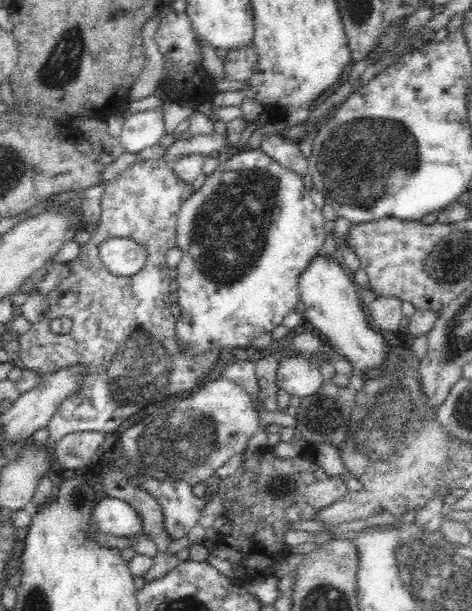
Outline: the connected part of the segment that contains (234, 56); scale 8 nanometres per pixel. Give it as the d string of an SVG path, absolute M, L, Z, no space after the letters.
M254 43L229 49L221 63L227 79L247 81L258 70L258 51Z

